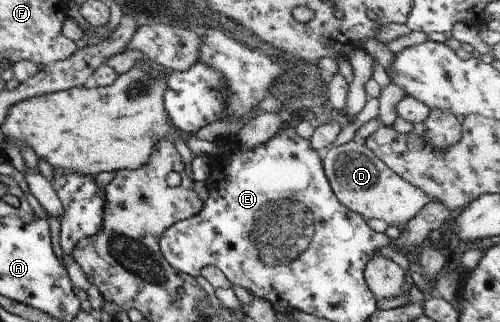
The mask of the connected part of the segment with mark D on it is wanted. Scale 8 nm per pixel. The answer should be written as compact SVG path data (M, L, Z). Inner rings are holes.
M353 139L339 146L328 146L321 160L331 193L348 211L367 219L382 219L388 226L400 226L412 219L429 199L406 180L398 177L366 145Z

